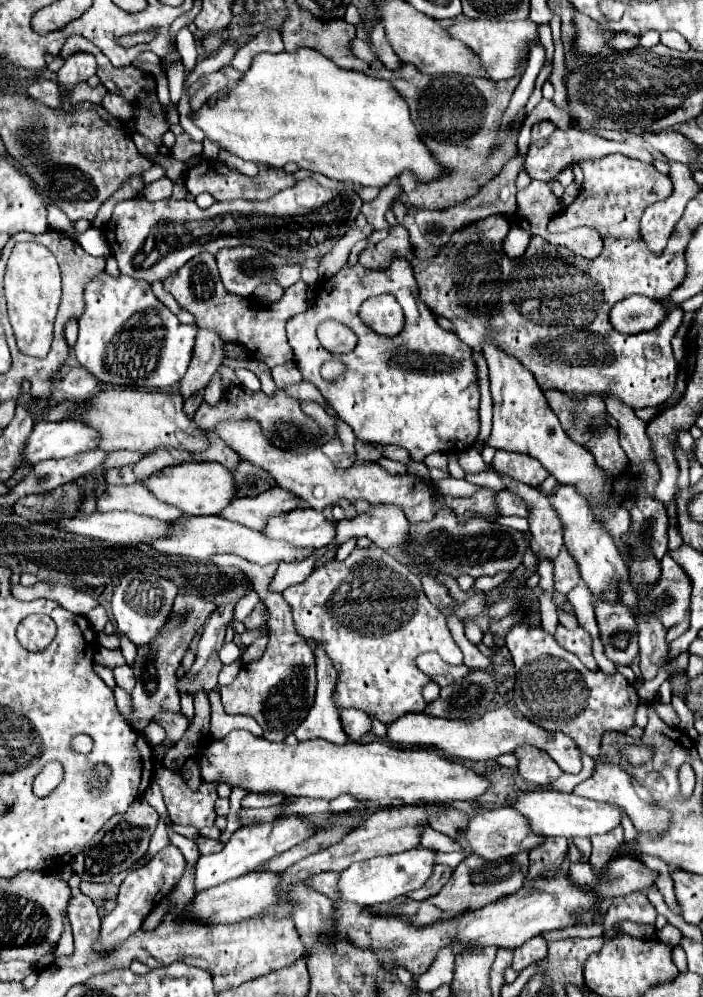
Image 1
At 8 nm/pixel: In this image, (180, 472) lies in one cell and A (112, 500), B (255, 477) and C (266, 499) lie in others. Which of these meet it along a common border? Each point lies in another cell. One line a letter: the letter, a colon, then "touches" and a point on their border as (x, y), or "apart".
A: touches (163, 501)
B: touches (235, 483)
C: touches (227, 505)

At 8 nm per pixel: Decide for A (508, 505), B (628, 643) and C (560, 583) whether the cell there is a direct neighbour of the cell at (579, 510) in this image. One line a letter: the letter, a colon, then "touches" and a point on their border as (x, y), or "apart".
A: apart
B: touches (628, 606)
C: touches (575, 561)

